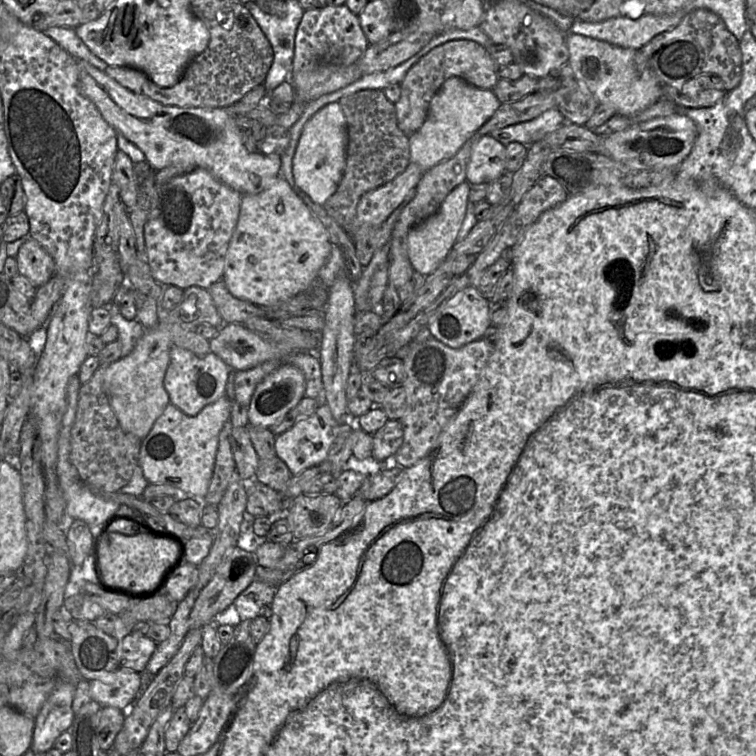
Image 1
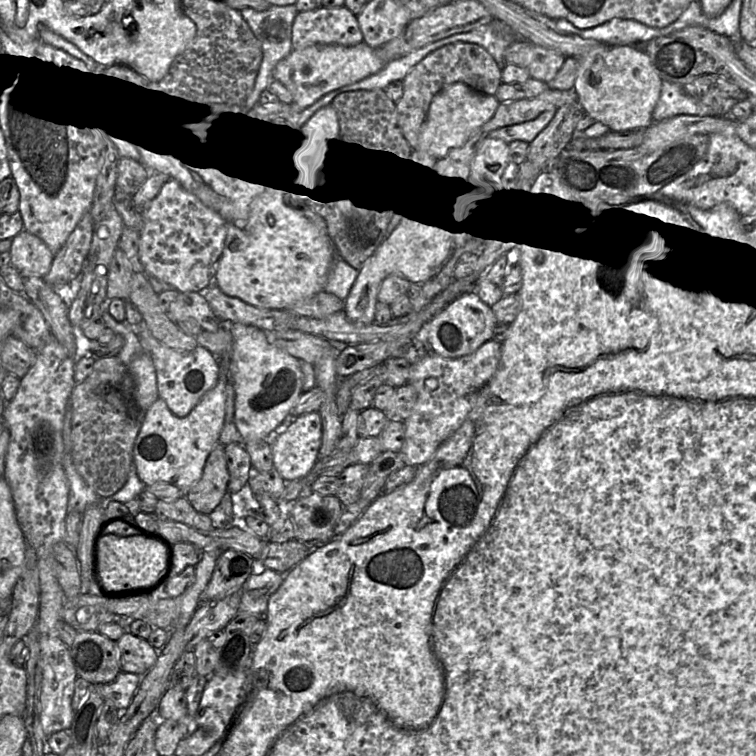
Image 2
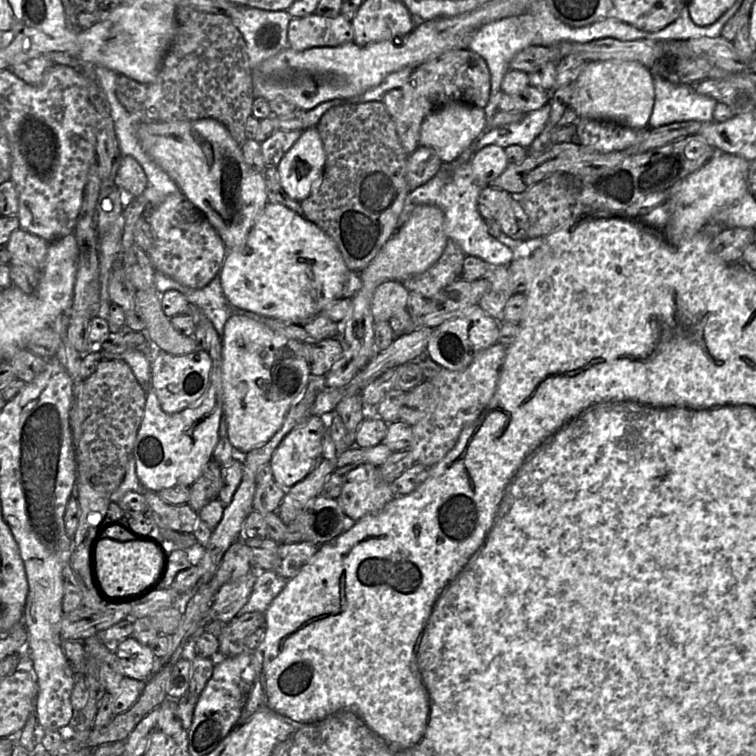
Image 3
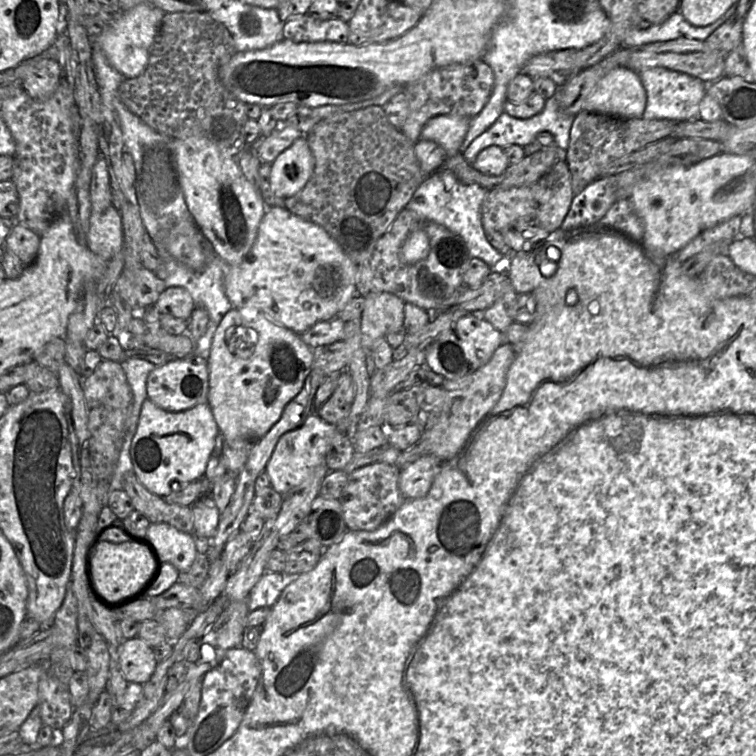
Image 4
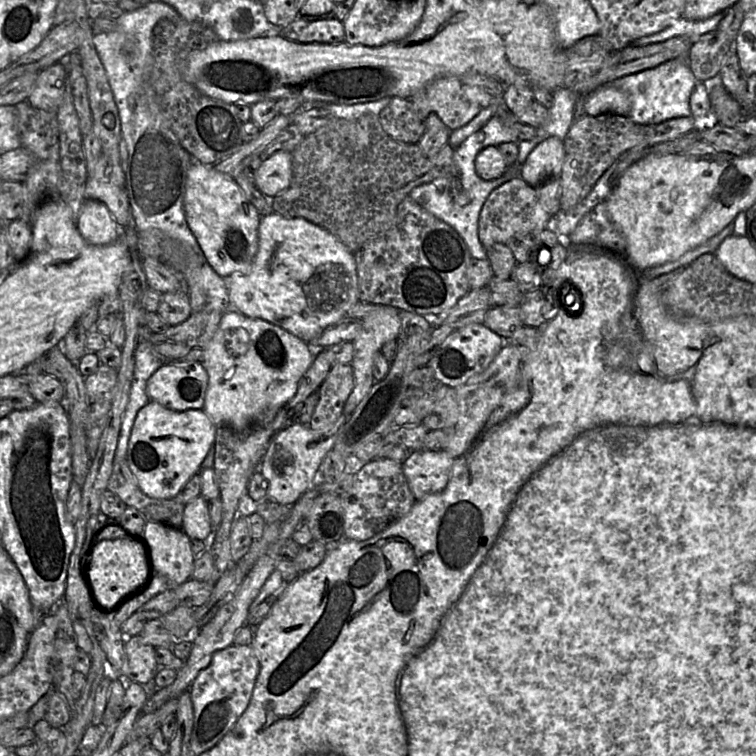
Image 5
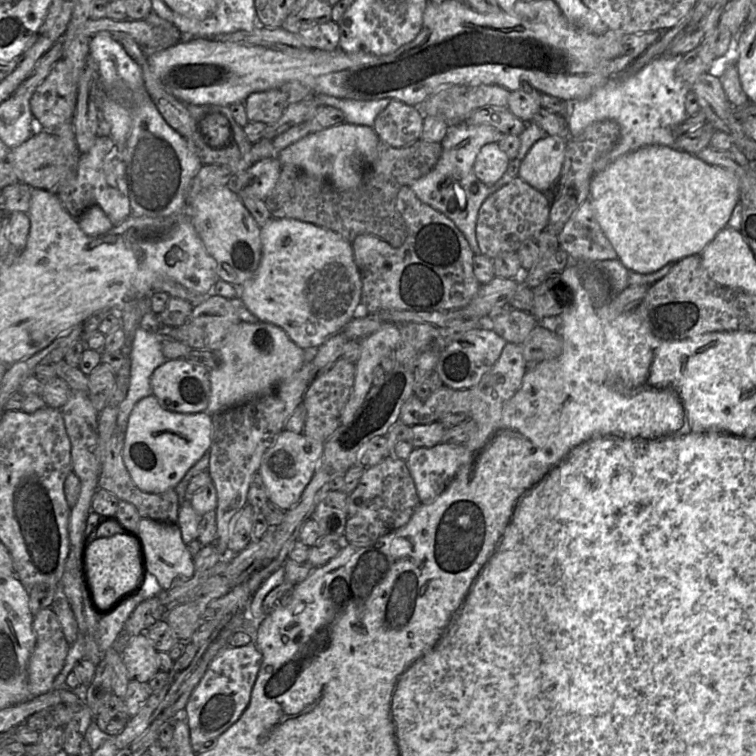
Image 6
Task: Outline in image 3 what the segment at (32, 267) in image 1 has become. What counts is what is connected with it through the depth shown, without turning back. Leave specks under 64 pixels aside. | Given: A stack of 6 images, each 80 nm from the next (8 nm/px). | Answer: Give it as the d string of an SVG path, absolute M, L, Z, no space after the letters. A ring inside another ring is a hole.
M19 227L5 244L11 261L19 262L41 270L48 249L48 243L40 237Z

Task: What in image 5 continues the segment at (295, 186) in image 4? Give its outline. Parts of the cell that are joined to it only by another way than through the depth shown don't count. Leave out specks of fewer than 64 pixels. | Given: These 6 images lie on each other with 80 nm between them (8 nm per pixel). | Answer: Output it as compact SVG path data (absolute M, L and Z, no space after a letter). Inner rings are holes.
M278 151L264 159L253 175L257 188L268 198L287 189L292 179L292 152Z

